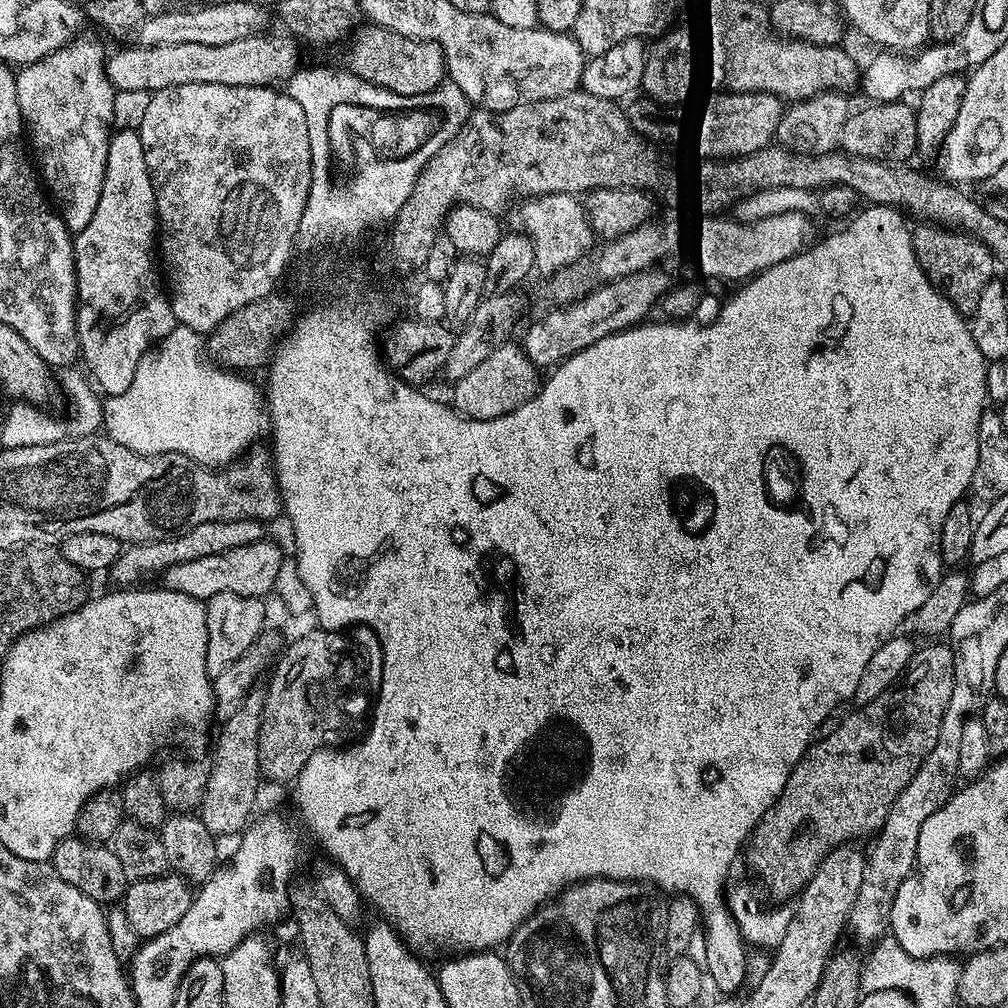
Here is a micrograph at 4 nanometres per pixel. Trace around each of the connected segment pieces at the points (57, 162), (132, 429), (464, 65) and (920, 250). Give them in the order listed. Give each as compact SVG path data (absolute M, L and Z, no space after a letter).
M79 44L53 52L51 56L39 60L36 64L25 64L15 73L18 106L24 119L26 136L30 141L35 163L38 165L39 179L54 204L56 199L58 215L73 234L86 230L90 218L94 218L98 198L102 198L108 138L113 127L112 111L116 108L115 98L117 99L112 84L108 81L105 65L92 64L91 50L86 45Z
M177 325L168 336L144 352L130 388L103 401L105 435L120 446L144 456L178 452L204 467L227 467L257 441L255 439L268 427L270 420L264 400L258 404L244 404L244 400L240 400L240 388L244 388L240 381L243 378L243 375L225 370L208 359L201 333Z
M416 4L416 40L431 40L432 43L438 45L444 55L444 66L446 69L447 79L452 80L462 90L468 101L473 105L479 106L484 110L494 112L504 112L508 108L514 106L522 106L523 104L533 104L539 100L549 100L555 96L565 96L580 88L581 74L584 73L586 57L581 48L576 45L575 39L571 35L563 32L549 32L547 28L535 27L532 29L514 29L500 22L498 18L491 14L482 12L467 12L466 10L458 10L458 6L450 6L447 4Z
M920 222L917 228L911 229L912 245L916 251L916 261L922 266L922 270L928 275L928 281L946 297L949 302L961 312L961 314L971 314L978 310L978 298L982 298L982 290L997 275L998 261L992 255L986 245L976 237L963 231L957 231L953 227L945 227L943 224L935 222Z

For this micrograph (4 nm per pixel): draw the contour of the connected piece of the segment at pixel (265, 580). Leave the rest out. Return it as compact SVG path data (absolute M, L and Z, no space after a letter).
M265 538L250 546L234 546L234 550L226 550L222 554L212 554L210 557L172 565L163 572L163 587L178 594L190 594L190 598L205 602L214 594L223 592L267 597L267 592L269 595L275 589L278 570L282 570L282 562L286 559L286 552L278 545L271 544L270 540Z

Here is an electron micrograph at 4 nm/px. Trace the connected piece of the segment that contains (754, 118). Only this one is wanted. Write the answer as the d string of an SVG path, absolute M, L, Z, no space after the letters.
M728 92L725 100L719 102L705 114L700 122L700 153L704 158L739 158L754 155L773 143L772 135L782 120L782 101L780 97L765 92Z

